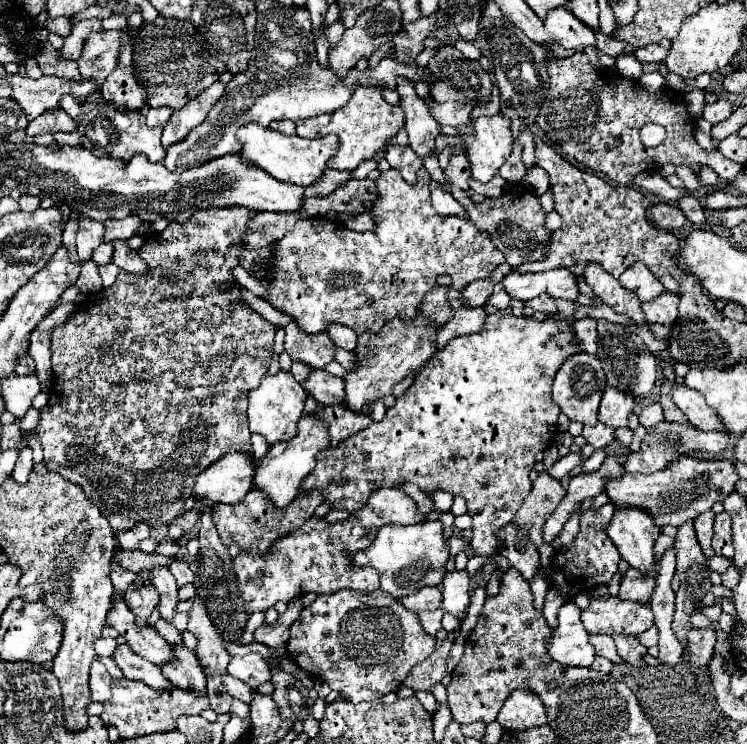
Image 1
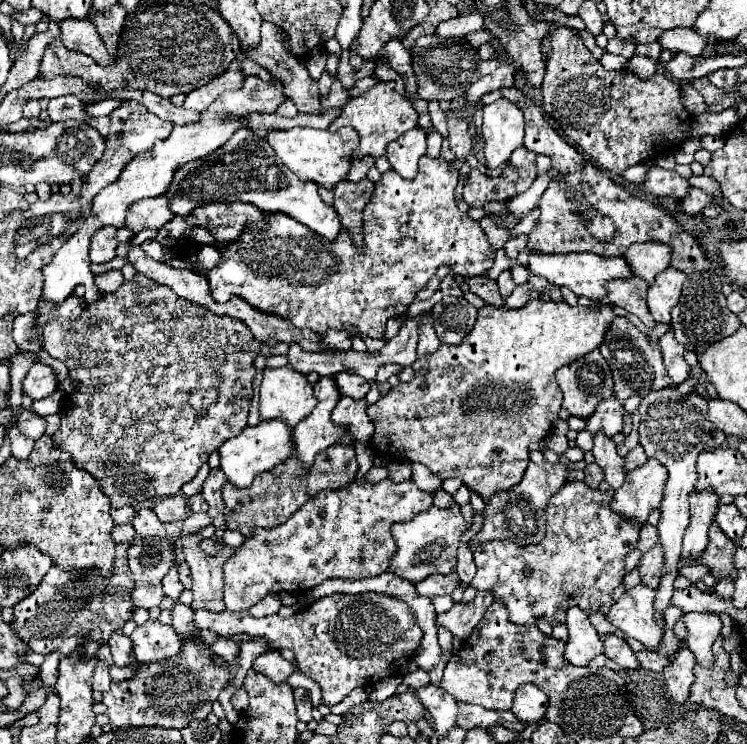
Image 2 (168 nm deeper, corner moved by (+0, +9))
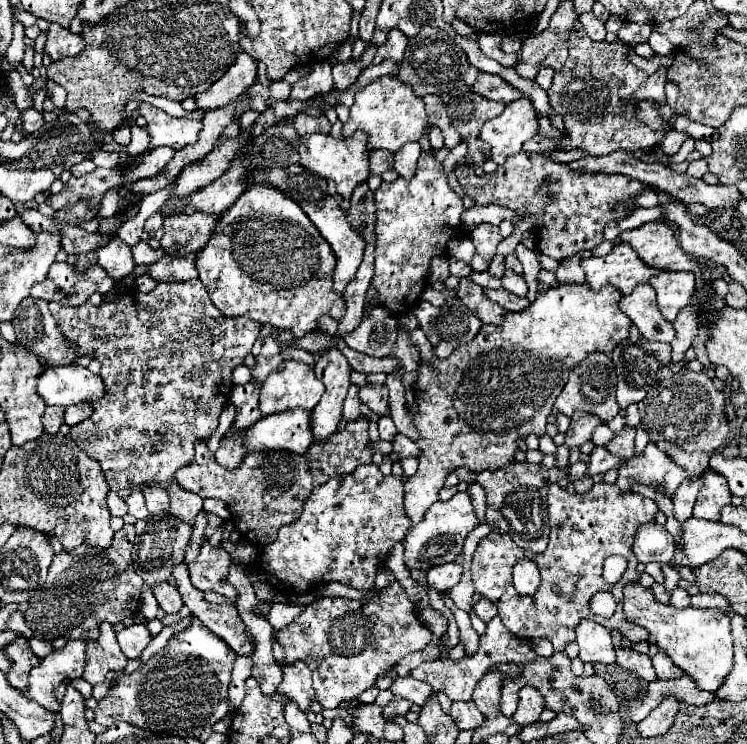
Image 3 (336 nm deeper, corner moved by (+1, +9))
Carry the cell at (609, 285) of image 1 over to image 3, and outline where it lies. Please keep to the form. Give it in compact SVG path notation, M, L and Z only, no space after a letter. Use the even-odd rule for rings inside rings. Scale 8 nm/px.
M642 284L630 296L624 296L620 302L620 308L630 316L634 326L648 340L656 340L656 342L674 340L674 334L676 334L674 326L658 310L656 292L650 284Z

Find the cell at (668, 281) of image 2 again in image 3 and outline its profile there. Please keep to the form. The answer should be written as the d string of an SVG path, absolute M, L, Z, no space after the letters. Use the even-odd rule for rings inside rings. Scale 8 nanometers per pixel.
M662 272L650 280L650 286L658 294L658 308L664 312L666 320L674 320L678 312L690 304L694 294L694 274L692 272Z

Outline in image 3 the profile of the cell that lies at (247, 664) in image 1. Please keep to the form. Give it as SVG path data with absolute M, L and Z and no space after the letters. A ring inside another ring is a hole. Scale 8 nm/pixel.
M296 662L292 666L284 666L284 680L280 694L298 702L300 710L306 712L314 702L314 688L312 688L312 672L304 662Z

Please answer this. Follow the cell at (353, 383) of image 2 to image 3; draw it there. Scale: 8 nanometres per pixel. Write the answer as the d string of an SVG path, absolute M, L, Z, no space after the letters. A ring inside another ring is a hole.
M372 384L362 386L360 388L360 400L376 416L390 416L390 408L388 408L388 388L386 386L372 386Z

